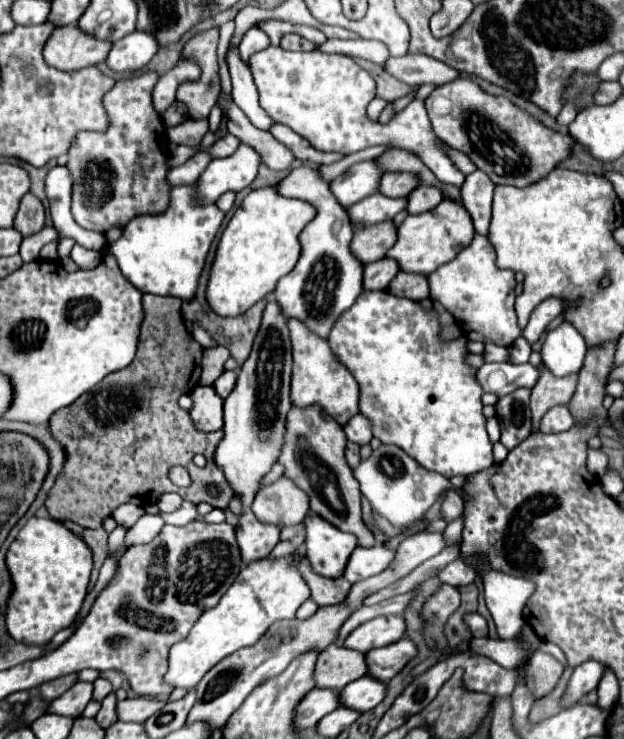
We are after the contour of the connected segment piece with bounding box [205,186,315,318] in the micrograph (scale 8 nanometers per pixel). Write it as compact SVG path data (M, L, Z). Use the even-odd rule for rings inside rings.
M271 186L253 190L227 224L209 272L205 298L209 308L223 318L241 316L255 302L267 298L277 282L299 260L299 232L315 216L315 208L303 200L283 198Z

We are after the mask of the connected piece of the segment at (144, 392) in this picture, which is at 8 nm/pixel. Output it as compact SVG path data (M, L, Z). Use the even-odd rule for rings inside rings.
M145 294L143 312L145 318L141 322L135 360L127 368L109 374L71 406L57 410L49 420L51 436L65 448L63 470L45 500L45 508L55 520L71 520L83 528L99 528L103 518L111 516L119 504L135 502L139 506L151 506L165 492L177 492L193 504L209 502L213 508L225 508L233 498L233 488L213 462L223 430L209 434L197 432L187 410L181 410L177 404L181 394L197 386L203 352L185 330L181 300ZM195 454L205 454L205 468L193 464ZM173 466L189 470L193 480L189 488L179 488L169 480ZM207 484L217 484L221 496L211 498L205 490Z

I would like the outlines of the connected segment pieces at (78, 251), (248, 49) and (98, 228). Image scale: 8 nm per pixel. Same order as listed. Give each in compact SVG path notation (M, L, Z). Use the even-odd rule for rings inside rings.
M77 244L73 246L71 258L73 258L73 262L75 262L79 268L83 268L83 270L91 270L91 268L95 268L95 266L101 262L101 254L99 254L99 252L89 252L89 250L85 250L85 248L77 246Z
M251 28L251 30L243 36L243 40L241 40L241 44L239 44L239 56L241 56L241 60L247 64L249 58L251 58L253 54L257 54L257 50L265 50L265 46L269 46L269 44L271 44L271 42L269 42L269 36L267 36L263 30Z
M145 72L135 78L119 80L103 98L106 112L109 112L109 130L107 134L99 132L81 132L73 138L73 146L69 148L67 168L73 174L73 218L75 222L93 232L107 234L115 226L125 226L129 220L141 214L161 214L169 206L169 182L167 178L167 136L161 116L153 110L151 92L157 82L155 72Z

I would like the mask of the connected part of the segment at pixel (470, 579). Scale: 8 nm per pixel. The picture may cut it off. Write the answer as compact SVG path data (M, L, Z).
M459 558L457 562L449 562L449 566L445 566L445 570L441 570L441 574L437 576L441 582L453 584L453 586L467 586L467 584L473 584L477 578L477 574Z

